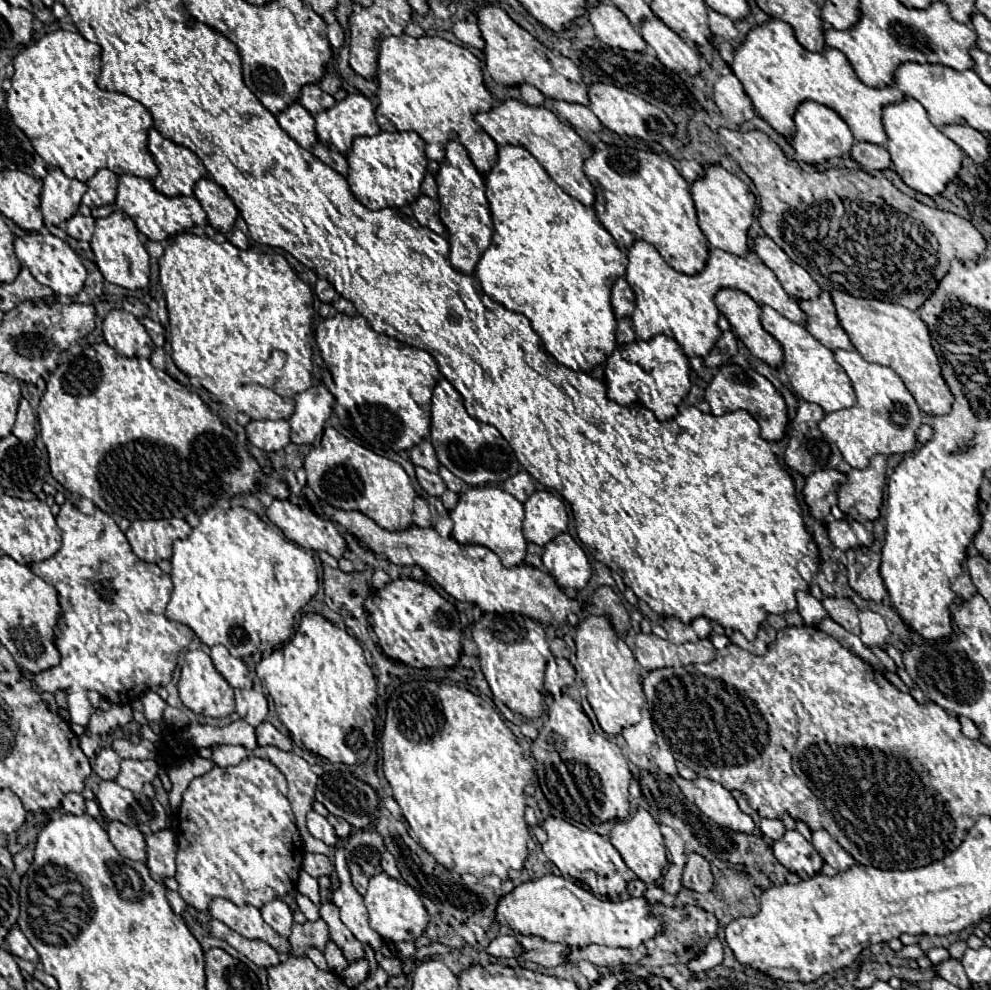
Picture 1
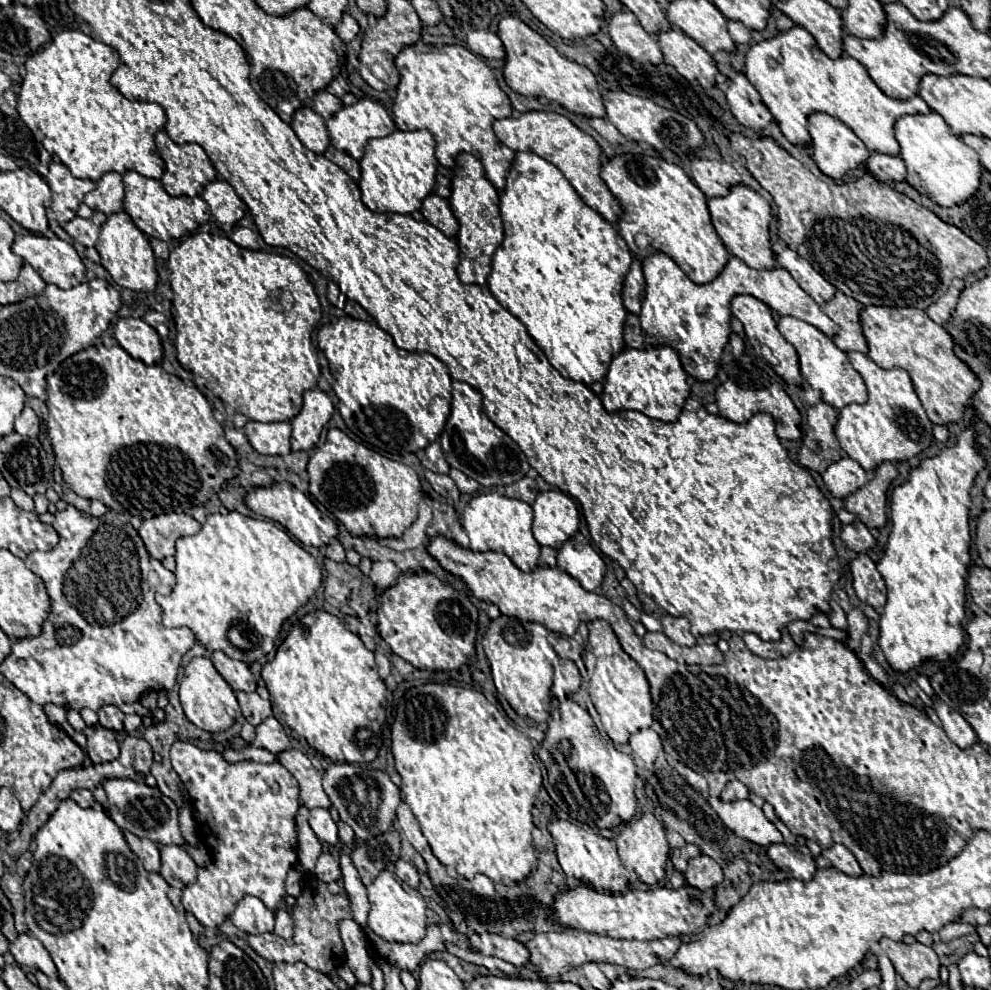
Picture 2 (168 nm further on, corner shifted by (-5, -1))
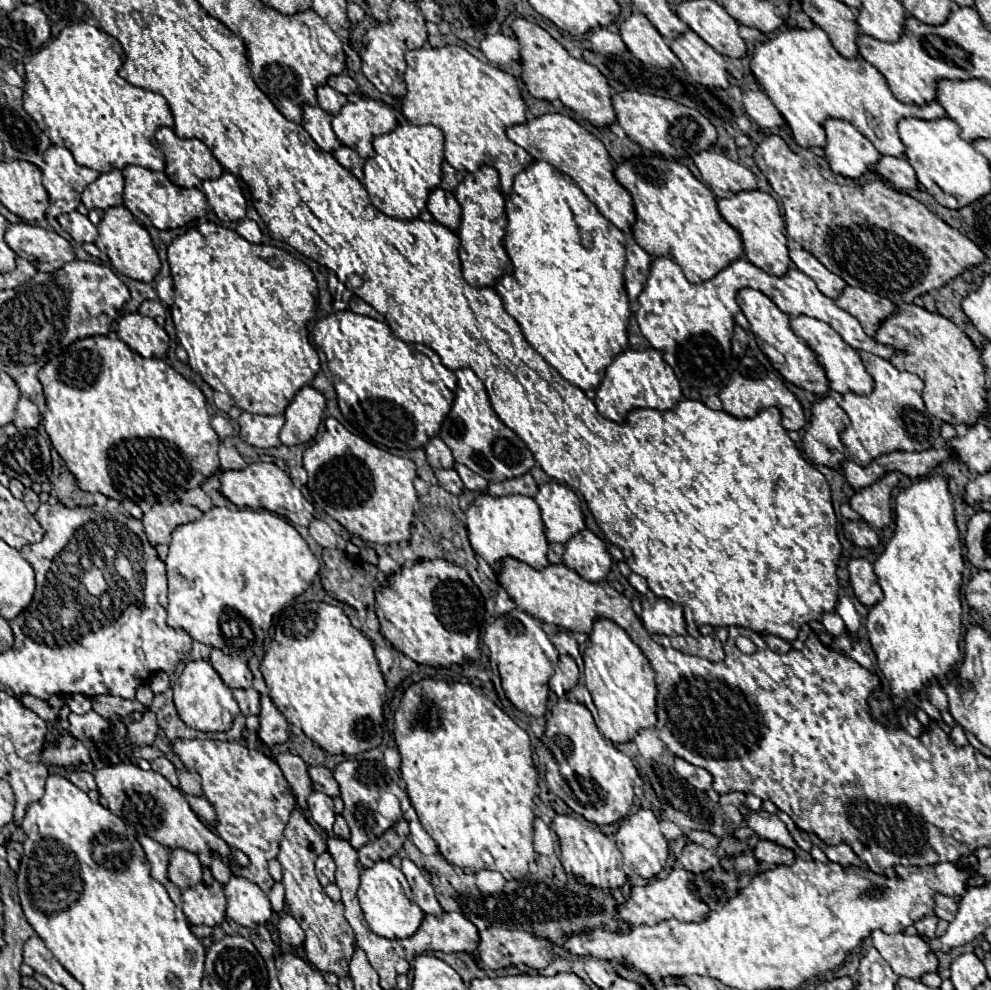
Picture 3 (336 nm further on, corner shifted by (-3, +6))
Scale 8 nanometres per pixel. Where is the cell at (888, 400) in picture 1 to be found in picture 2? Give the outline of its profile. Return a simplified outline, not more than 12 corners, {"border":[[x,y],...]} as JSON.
{"border":[[848,353],[868,387],[834,427],[864,471],[932,443],[904,369]]}

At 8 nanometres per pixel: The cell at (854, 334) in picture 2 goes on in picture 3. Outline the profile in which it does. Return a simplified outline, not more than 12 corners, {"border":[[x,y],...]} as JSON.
{"border":[[852,286],[836,304],[868,336],[896,312],[892,300]]}

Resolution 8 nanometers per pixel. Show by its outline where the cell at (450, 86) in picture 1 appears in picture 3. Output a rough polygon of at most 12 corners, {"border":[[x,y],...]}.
{"border":[[460,46],[406,52],[402,114],[458,172],[534,162],[518,80]]}

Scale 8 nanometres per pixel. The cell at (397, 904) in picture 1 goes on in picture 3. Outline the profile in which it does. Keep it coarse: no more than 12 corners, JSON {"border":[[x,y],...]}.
{"border":[[376,862],[360,872],[368,928],[408,938],[424,912],[401,869]]}

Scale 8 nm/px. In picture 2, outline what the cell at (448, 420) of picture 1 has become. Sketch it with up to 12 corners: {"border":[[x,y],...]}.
{"border":[[452,381],[440,445],[484,487],[530,471],[522,449],[484,415],[482,395]]}

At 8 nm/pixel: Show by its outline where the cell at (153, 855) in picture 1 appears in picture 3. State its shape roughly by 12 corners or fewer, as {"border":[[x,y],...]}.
{"border":[[172,850],[168,878],[180,888],[202,880],[202,864],[188,850]]}

